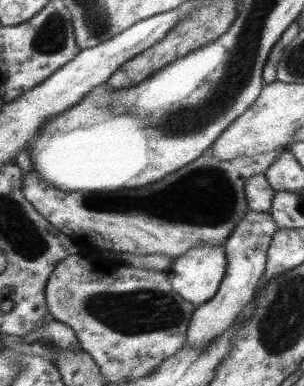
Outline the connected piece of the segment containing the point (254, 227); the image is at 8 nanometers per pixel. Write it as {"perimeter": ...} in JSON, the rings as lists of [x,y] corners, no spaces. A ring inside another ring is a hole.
{"perimeter":[[[248,209],[242,215],[241,221],[229,232],[222,244],[226,259],[225,275],[215,295],[192,311],[186,331],[186,345],[198,349],[206,347],[240,317],[243,308],[254,299],[256,287],[264,272],[267,250],[277,229],[274,219],[268,212]]]}

